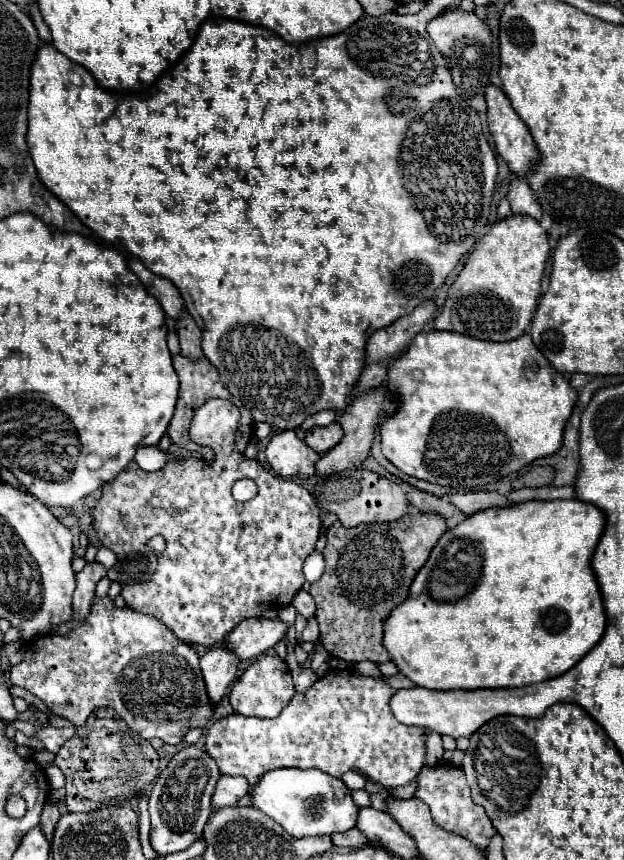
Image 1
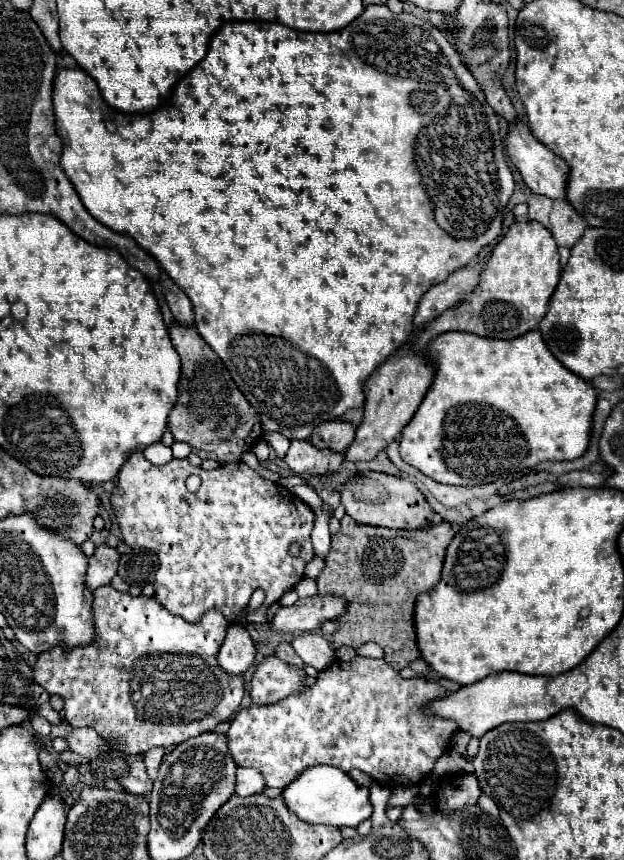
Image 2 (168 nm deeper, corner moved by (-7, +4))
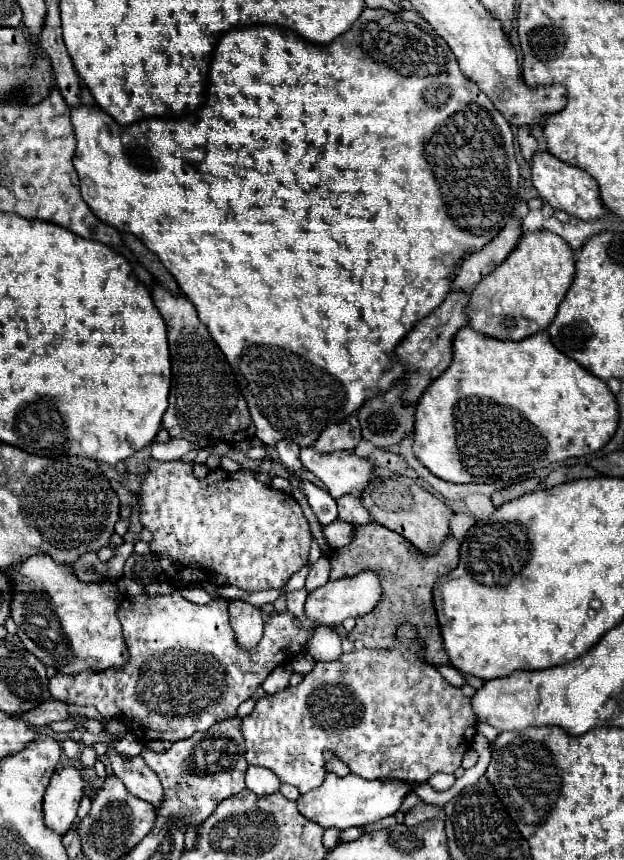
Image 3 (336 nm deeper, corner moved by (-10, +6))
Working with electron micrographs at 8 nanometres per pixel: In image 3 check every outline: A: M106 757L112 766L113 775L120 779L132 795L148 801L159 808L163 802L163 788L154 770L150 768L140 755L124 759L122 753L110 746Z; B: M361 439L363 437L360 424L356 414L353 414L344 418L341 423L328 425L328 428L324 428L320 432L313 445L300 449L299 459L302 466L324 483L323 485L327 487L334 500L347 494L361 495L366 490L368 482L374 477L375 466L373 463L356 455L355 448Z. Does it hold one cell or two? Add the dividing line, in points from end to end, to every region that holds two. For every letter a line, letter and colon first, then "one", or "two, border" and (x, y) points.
A: one
B: two, border (311, 445), (321, 452), (341, 449), (354, 450)

